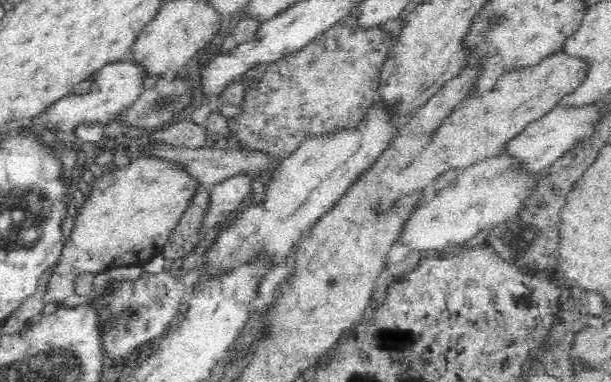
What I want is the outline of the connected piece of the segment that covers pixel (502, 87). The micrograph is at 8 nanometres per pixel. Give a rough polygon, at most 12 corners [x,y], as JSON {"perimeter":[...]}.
{"perimeter":[[562,52],[463,100],[399,196],[497,154],[583,81]]}

